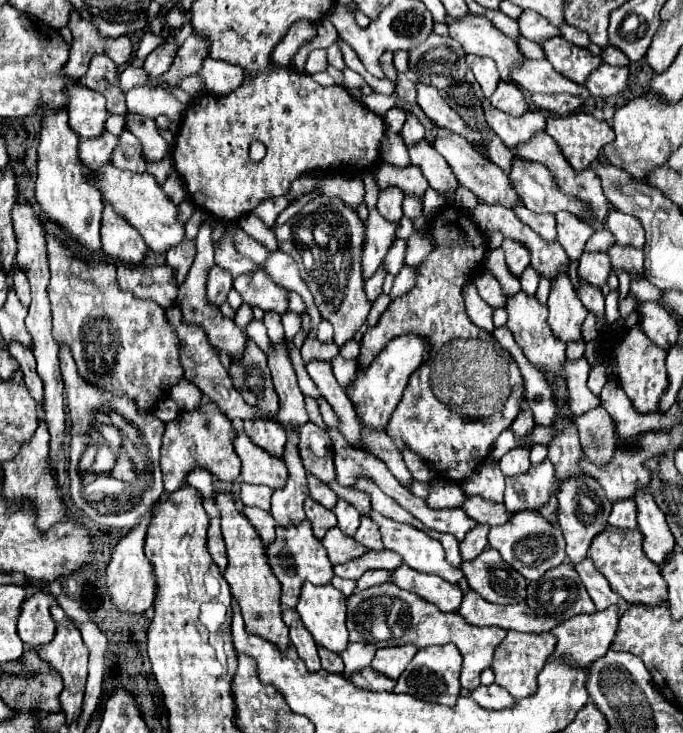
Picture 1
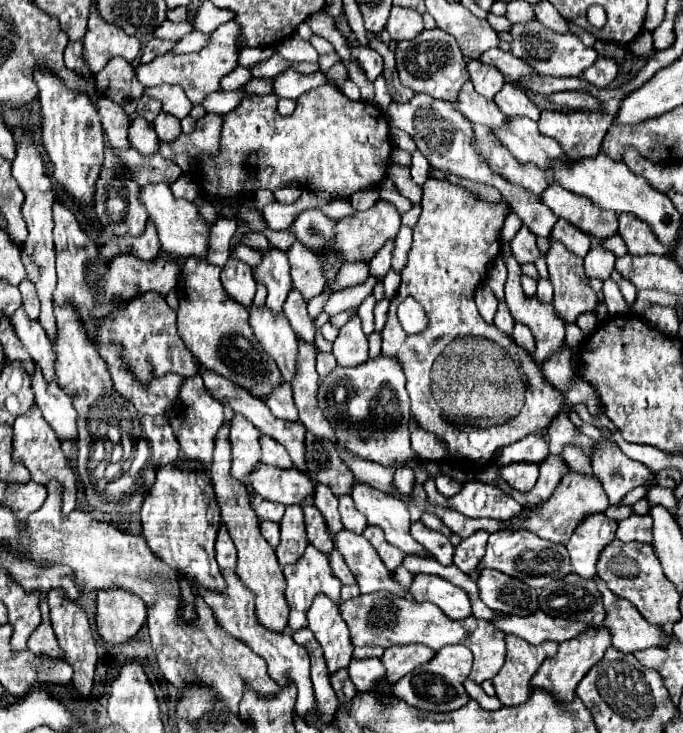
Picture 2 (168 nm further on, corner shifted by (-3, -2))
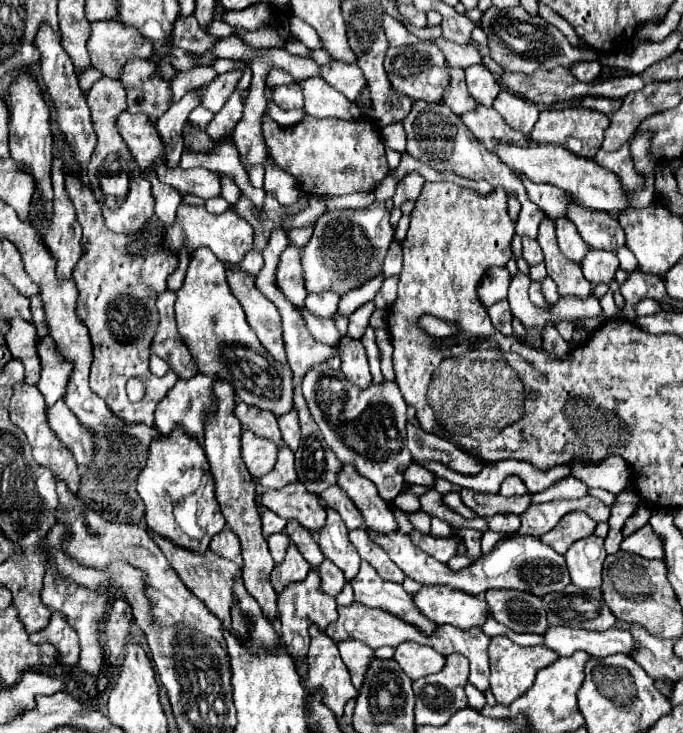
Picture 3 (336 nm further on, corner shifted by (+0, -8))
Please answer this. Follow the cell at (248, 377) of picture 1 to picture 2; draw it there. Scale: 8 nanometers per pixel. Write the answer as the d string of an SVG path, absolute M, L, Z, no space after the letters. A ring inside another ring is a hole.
M288 383L278 385L278 389L270 393L270 397L262 397L262 399L268 405L268 409L274 413L274 417L284 419L284 421L298 421L298 411L296 411L292 389Z

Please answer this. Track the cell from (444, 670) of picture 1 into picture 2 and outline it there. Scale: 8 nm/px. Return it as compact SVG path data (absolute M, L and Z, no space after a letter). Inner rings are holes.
M450 645L436 651L436 655L418 669L410 671L398 683L392 685L396 697L404 699L408 705L424 709L424 711L454 711L468 703L468 695L464 691L462 681L468 677L472 669L472 653L464 645Z

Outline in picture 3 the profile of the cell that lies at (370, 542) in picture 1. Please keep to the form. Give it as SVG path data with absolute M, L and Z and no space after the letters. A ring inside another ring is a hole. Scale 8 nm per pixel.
M363 529L351 531L349 537L351 537L351 543L357 547L359 557L365 559L383 579L395 581L395 583L403 583L403 579L405 579L403 571L389 559L389 555L387 555L379 545L375 545L375 543L367 537L367 533L365 533Z

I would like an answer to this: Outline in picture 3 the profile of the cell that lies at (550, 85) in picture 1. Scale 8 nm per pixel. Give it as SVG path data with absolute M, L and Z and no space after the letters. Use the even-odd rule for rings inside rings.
M443 37L433 39L431 43L435 43L443 51L443 55L447 59L447 65L465 69L465 67L471 67L471 65L481 63L479 51L473 45L457 45L457 43L451 43L451 41L443 39Z

